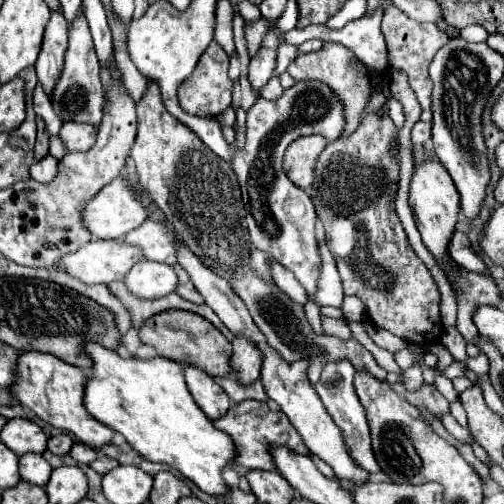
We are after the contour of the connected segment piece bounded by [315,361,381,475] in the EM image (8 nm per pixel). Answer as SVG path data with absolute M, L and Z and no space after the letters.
M339 361L339 363L329 363L323 373L321 379L315 383L315 391L321 397L327 413L331 415L331 419L335 421L335 425L341 429L343 433L343 441L347 445L347 451L351 455L351 459L365 469L369 475L381 473L381 467L373 455L373 447L371 447L371 431L369 431L369 421L365 417L365 409L355 393L355 385L353 385L353 377L355 377L355 369L353 365L347 365L347 361Z

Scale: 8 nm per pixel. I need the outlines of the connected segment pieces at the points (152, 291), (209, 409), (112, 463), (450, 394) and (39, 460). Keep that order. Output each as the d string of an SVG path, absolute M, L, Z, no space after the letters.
M153 261L135 263L123 277L127 289L141 299L159 299L175 291L177 275L169 265L159 265Z
M185 367L185 383L189 387L189 393L193 395L197 407L209 417L209 419L219 419L227 413L231 407L231 399L227 393L217 385L217 381L203 373L197 367Z
M97 457L93 463L91 463L91 467L99 473L99 475L105 475L107 471L111 471L111 469L115 469L119 463L115 461L115 459L111 459L111 457Z
M441 371L438 372L437 376L434 385L438 391L449 401L449 403L456 401L459 394L455 391L452 381L446 378Z
M27 453L23 457L19 457L19 473L23 481L29 481L33 485L41 485L45 487L49 477L51 477L51 465L43 459L43 455L35 455L35 453Z

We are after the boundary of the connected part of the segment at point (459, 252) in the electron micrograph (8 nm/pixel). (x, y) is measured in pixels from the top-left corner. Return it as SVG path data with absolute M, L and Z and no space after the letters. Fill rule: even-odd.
M455 229L453 237L451 237L449 245L447 245L447 253L451 255L451 259L453 259L455 263L463 265L465 269L475 271L475 273L485 273L485 275L489 275L485 263L483 263L483 261L481 261L473 251L471 251L465 233L461 233L461 231Z

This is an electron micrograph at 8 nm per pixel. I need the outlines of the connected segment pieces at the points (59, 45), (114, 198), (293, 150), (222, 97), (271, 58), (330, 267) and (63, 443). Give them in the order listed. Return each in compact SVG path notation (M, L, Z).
M51 11L51 21L45 27L43 47L35 63L39 83L43 85L43 89L49 91L49 95L63 69L65 51L67 51L67 19L63 11Z
M117 177L111 181L111 185L105 185L83 209L81 213L81 223L83 227L97 239L121 239L127 235L131 229L139 227L147 219L147 213L143 213L143 205L135 201L135 193L127 189L127 181L123 177Z
M307 135L295 139L287 147L283 157L283 169L295 187L305 189L313 183L315 157L325 149L325 143L327 141L321 135Z
M211 41L211 45L205 49L203 57L199 59L199 65L195 67L195 73L191 73L191 77L187 81L183 81L183 85L179 87L179 103L183 105L183 109L187 109L187 113L195 113L199 117L215 117L219 115L227 105L231 105L231 93L233 93L233 83L227 77L227 69L229 69L229 57L227 53L215 43Z
M273 25L267 31L267 37L263 39L263 49L249 63L249 81L251 81L251 87L253 87L255 97L259 97L263 85L273 77L275 59L277 59L277 55L275 55L277 47L279 47L279 35L277 35L277 29Z
M317 235L317 247L321 255L321 269L319 269L319 281L317 281L317 291L315 291L315 301L319 305L331 305L339 307L343 303L343 289L341 289L341 279L335 267L335 259L331 257L323 235Z
M65 433L57 435L57 437L51 437L49 443L47 443L47 449L53 453L53 455L67 455L73 447L73 439Z

